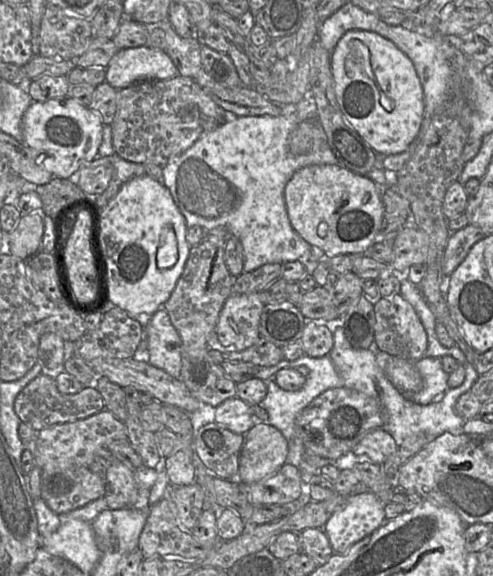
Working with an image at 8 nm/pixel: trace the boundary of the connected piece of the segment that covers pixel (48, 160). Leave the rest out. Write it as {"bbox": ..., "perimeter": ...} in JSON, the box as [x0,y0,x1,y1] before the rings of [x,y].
{"bbox":[21,96,103,179],"perimeter":[[[70,96],[46,102],[32,101],[22,118],[21,141],[36,153],[36,164],[47,170],[52,178],[69,179],[83,165],[92,162],[98,156],[103,125],[101,115],[97,111]]]}

